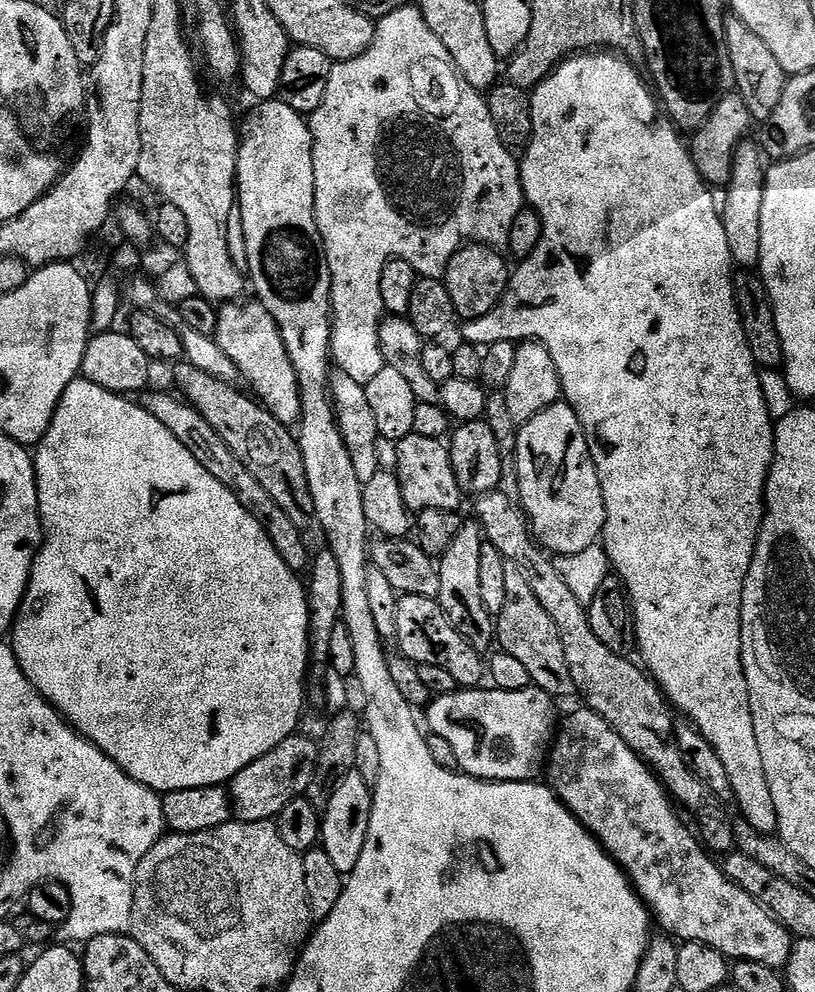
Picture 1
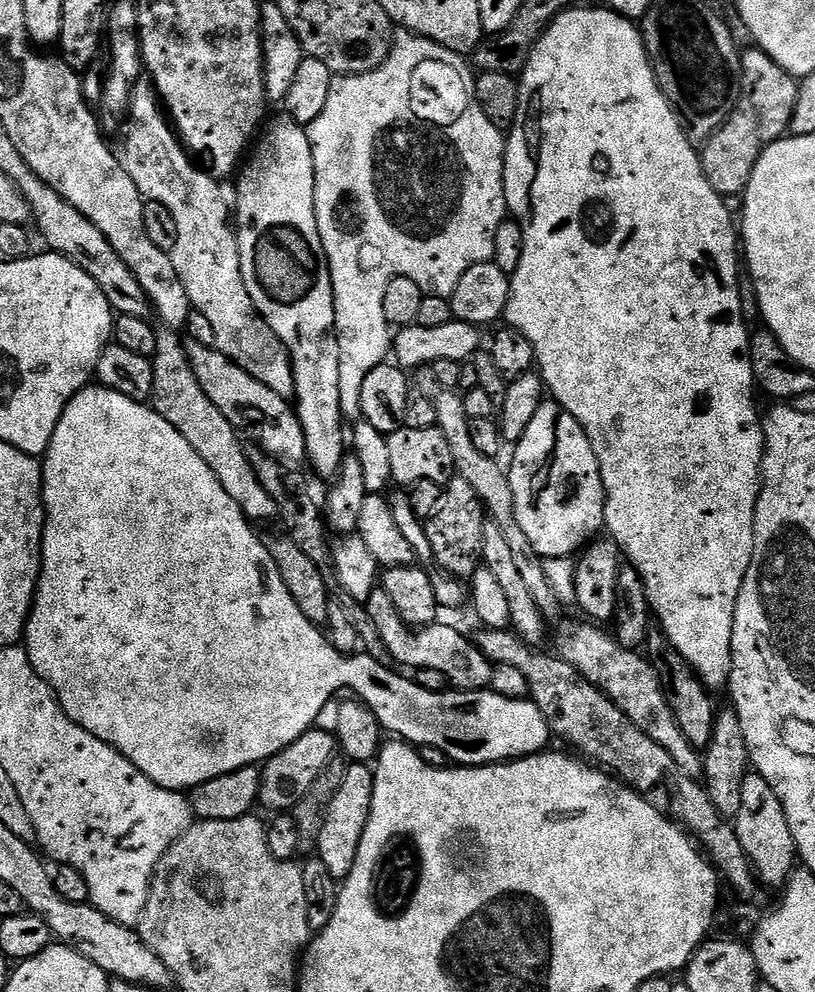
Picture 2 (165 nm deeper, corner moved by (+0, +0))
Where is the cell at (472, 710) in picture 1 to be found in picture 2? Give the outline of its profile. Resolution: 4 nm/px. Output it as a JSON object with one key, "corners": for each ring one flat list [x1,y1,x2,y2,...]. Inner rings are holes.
{"corners":[[89,386,82,389,64,407,62,418,54,430,54,438,50,442,47,452,42,457,42,503,44,506,44,538,40,554,40,580,36,583,36,597,32,599,32,610,28,614,28,627,24,629,24,635,22,637,23,647,28,653,34,670,48,683,52,695,56,697,56,701,59,702,62,710,69,718,78,726,82,726,82,730,94,734,94,738,102,738,102,742,114,746,114,750,118,750,126,759,134,762,134,766,138,766,138,770,142,770,142,774,146,774,146,778,150,778,150,782,154,782,166,790,187,793,193,788,202,786,202,782,210,782,210,778,218,778,222,774,230,774,234,770,245,768,251,764,257,766,263,765,264,761,270,759,274,754,281,752,286,746,290,746,290,742,294,742,302,734,306,734,308,729,319,721,316,719,323,714,324,707,331,702,332,696,337,695,336,697,339,697,341,695,339,692,343,688,349,688,352,691,349,693,353,697,359,698,371,710,374,718,378,718,380,727,385,733,392,732,388,734,420,748,434,746,438,750,445,752,448,755,449,761,455,762,460,766,502,764,509,760,518,760,522,756,535,756,536,753,545,751,549,747,548,740,551,741,553,739,552,732,548,729,546,718,542,718,542,710,538,710,538,706,530,698,526,700,502,698,502,694,491,690,481,690,478,692,466,692,463,690,431,692,430,690,422,690,422,686,418,686,415,679,408,677,407,680,406,677,399,676,395,672,395,670,397,671,395,667,375,661,374,658,365,654,345,654,339,652,328,641,327,635,317,625,312,624,310,618,306,618,306,614,302,614,302,610,298,610,298,605,294,603,294,598,290,598,290,590,286,590,286,586,282,582,282,574,278,574,278,566,274,562,274,558,268,552,267,546,264,545,261,533,258,534,252,529,255,527,242,514,238,502,234,502,234,498,230,498,230,494,226,494,226,490,222,490,222,482,218,482,218,478,214,478,214,470,210,470,210,466,206,466,206,462,202,462,202,458,198,458,198,454,194,454,194,446,190,446,190,442,186,442,186,438,182,438,182,434,178,434,178,430,174,430,174,426,170,426,170,422,166,422,166,418,162,418,147,403,131,400,130,398,126,398,126,394,118,394,114,390,103,386]]}

